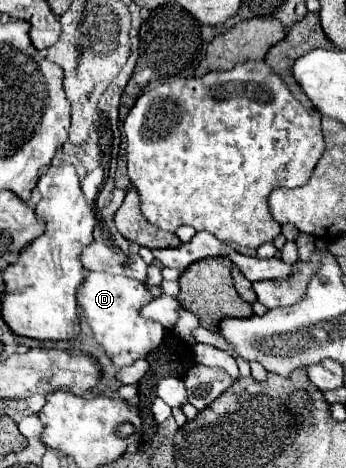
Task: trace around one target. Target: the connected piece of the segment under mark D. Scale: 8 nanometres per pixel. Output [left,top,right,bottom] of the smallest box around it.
[78,273,166,367]

